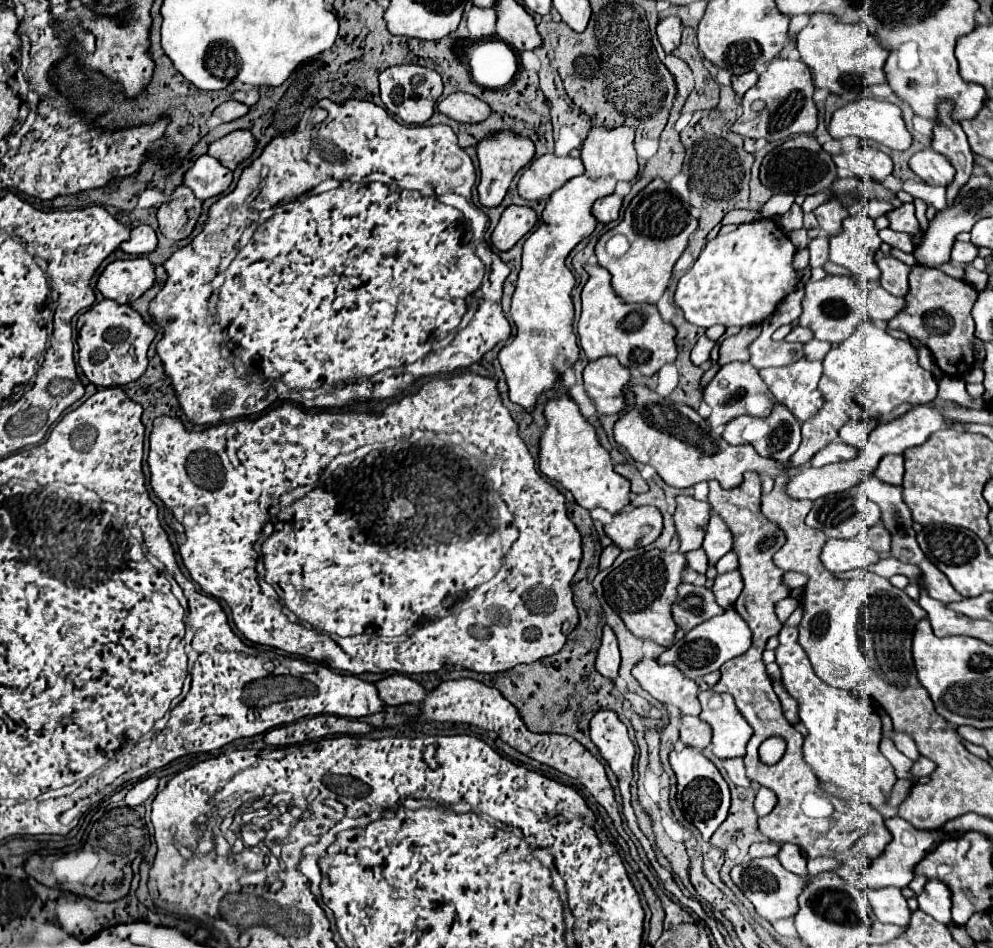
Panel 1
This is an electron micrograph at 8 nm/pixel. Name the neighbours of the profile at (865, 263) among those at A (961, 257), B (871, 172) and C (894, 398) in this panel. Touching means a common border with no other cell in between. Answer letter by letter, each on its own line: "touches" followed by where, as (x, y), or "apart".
A: apart
B: apart
C: apart

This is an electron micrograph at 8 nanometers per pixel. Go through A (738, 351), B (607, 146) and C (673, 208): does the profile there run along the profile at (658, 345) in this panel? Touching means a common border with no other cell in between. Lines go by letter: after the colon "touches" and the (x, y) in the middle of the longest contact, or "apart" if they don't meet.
A: apart
B: touches (578, 342)
C: touches (617, 293)

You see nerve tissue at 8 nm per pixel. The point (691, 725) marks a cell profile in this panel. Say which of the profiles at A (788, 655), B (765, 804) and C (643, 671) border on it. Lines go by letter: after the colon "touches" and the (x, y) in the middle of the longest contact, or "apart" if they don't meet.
A: apart
B: apart
C: touches (691, 715)

